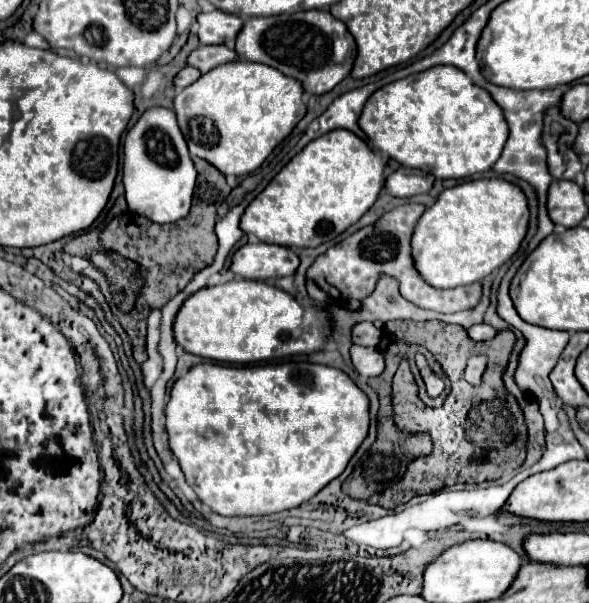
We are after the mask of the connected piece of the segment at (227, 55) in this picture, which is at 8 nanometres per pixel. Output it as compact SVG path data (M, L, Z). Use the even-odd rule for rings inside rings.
M200 44L190 56L188 56L188 66L194 66L198 68L200 72L208 72L220 64L226 64L226 62L232 62L236 60L236 52L230 50L228 46L220 44L220 46L204 46Z

